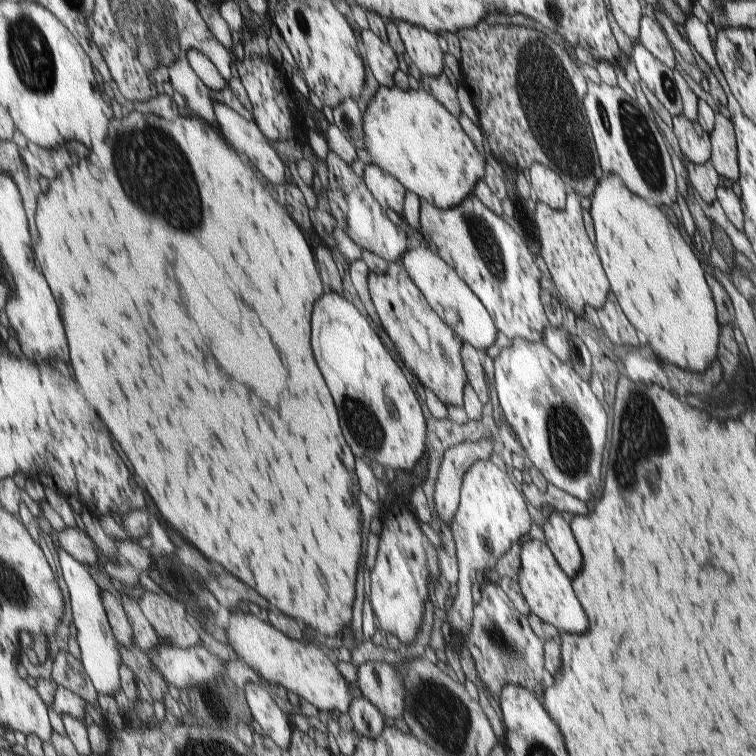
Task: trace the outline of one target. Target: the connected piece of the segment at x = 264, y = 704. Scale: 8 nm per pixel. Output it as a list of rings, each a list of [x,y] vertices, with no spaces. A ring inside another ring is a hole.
[[[250,682],[247,687],[253,718],[262,726],[264,734],[268,734],[282,749],[289,750],[294,732],[290,715],[282,710],[276,698],[263,685]]]

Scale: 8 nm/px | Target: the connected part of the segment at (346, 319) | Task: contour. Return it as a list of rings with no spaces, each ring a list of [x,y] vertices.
[[[329,290],[322,298],[316,300],[314,310],[312,310],[312,350],[314,358],[318,362],[318,368],[328,384],[330,394],[334,396],[338,416],[340,416],[340,426],[342,434],[346,436],[348,446],[356,456],[368,456],[382,466],[388,468],[400,468],[400,470],[412,470],[414,464],[422,458],[424,454],[424,440],[426,440],[426,424],[424,424],[424,414],[420,408],[420,402],[406,380],[402,368],[378,334],[372,330],[368,318],[360,314],[352,302],[346,298],[338,296],[338,292]]]

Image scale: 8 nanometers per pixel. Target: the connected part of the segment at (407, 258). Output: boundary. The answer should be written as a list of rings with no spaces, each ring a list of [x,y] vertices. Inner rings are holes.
[[[418,246],[407,249],[403,256],[404,268],[408,271],[412,282],[418,286],[432,310],[439,314],[445,323],[464,342],[469,342],[478,351],[485,353],[496,344],[499,332],[490,318],[490,314],[480,299],[468,288],[468,285],[456,271],[444,262],[438,254],[432,252],[429,246]]]

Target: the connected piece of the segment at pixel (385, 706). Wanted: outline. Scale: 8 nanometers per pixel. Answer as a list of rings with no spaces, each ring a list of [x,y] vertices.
[[[366,661],[357,667],[357,683],[363,697],[372,702],[383,717],[394,720],[403,716],[406,696],[395,666],[384,661]]]

